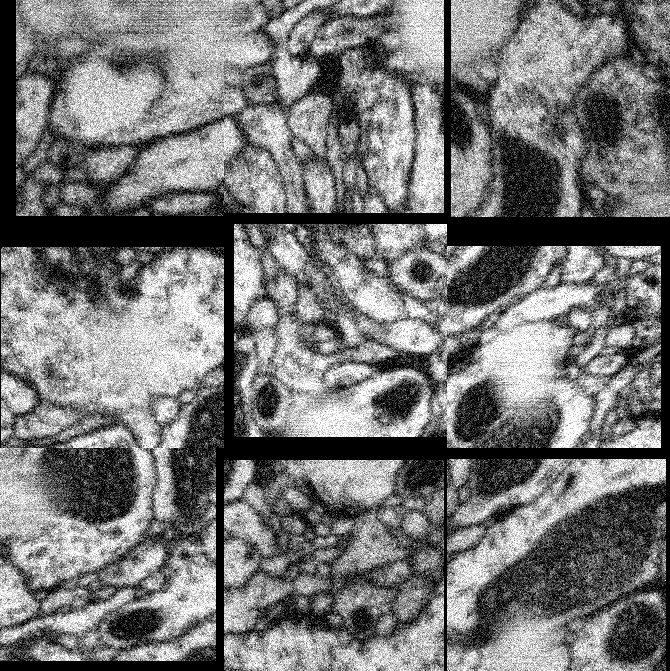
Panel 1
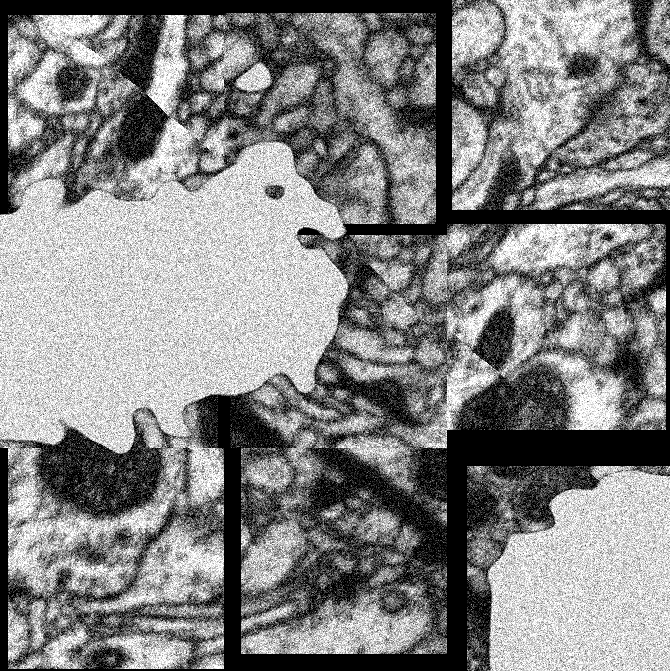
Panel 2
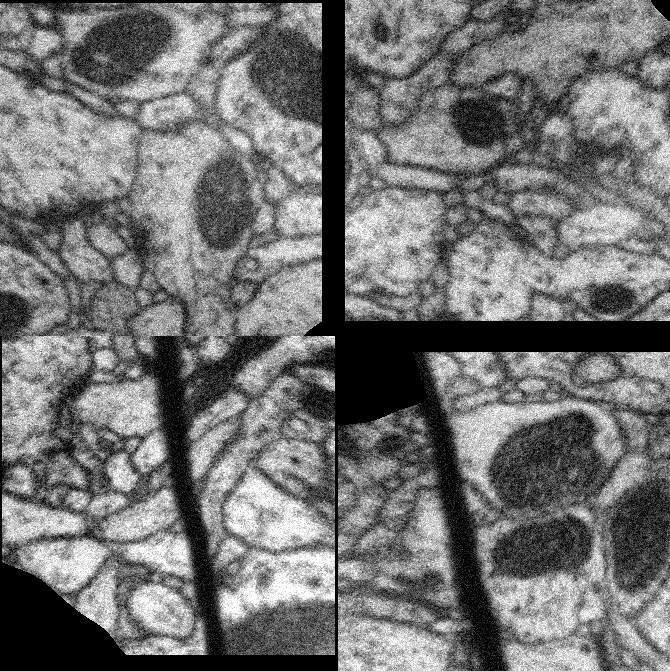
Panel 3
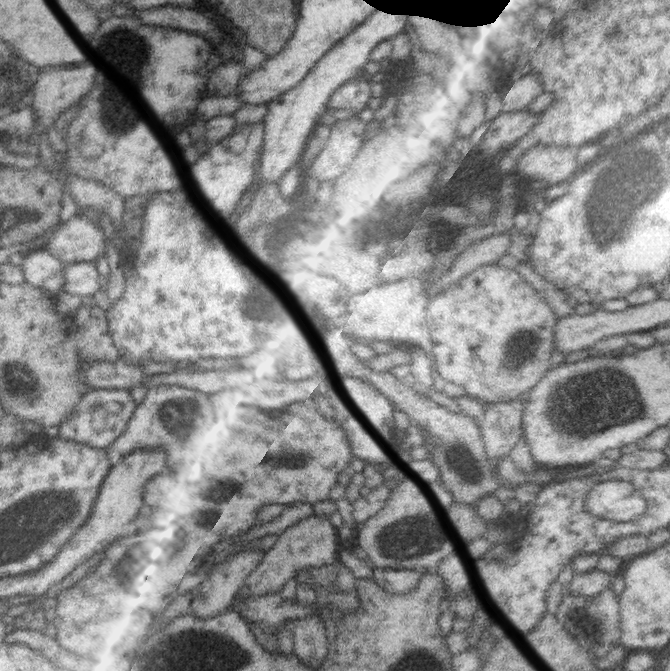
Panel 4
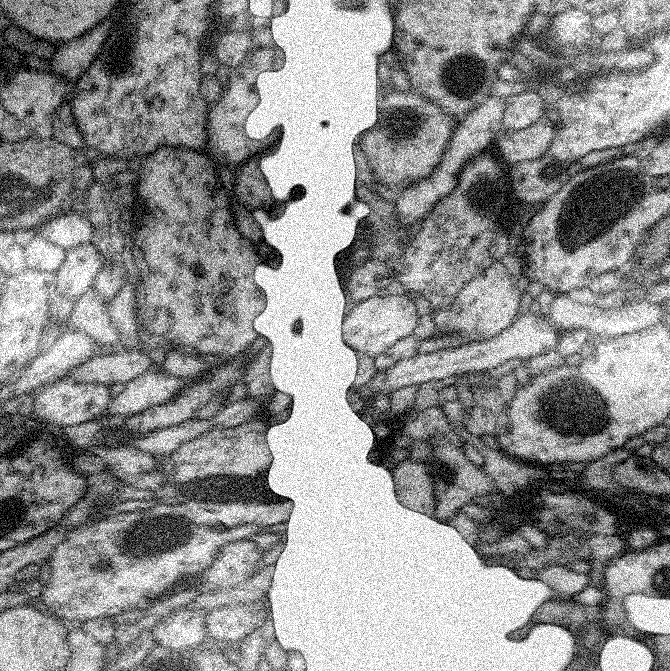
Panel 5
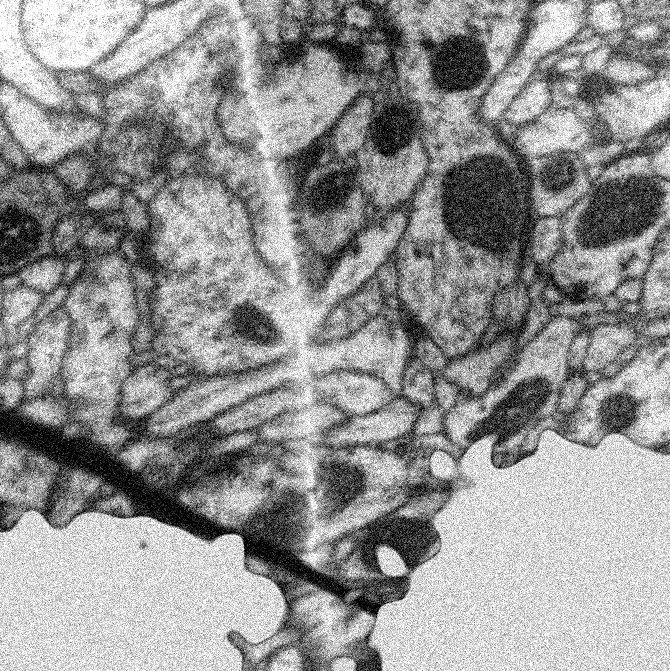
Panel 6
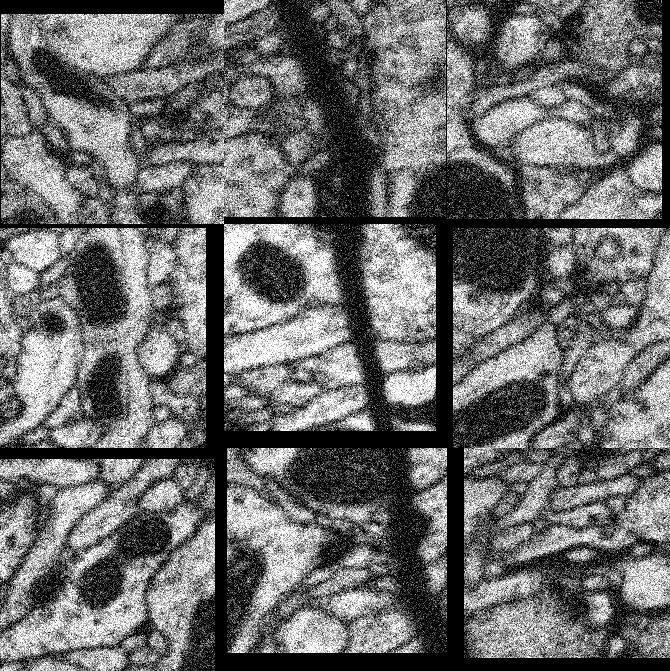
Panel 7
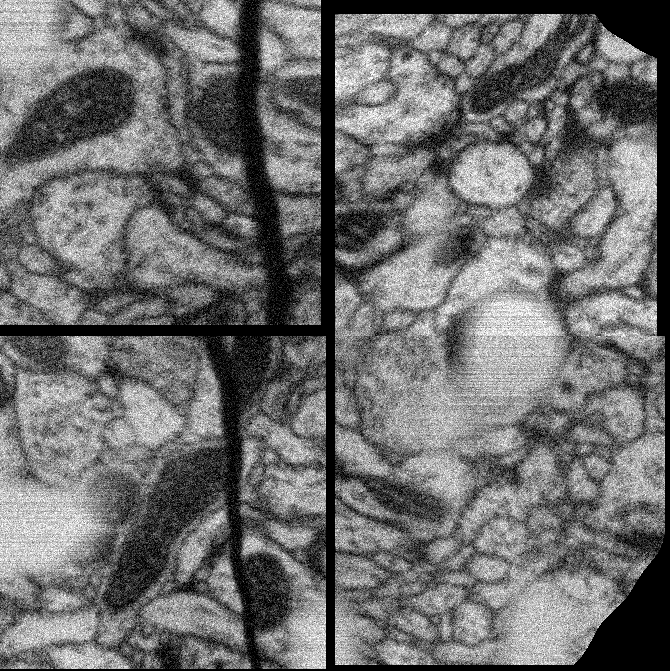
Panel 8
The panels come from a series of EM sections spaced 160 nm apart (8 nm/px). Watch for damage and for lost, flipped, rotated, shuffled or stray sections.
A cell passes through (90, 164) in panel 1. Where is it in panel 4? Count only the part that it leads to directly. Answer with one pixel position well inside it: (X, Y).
(79, 241)

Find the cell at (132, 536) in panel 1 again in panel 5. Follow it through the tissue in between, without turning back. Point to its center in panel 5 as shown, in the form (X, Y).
(10, 502)

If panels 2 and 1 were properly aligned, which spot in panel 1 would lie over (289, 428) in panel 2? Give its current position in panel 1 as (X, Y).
(292, 378)

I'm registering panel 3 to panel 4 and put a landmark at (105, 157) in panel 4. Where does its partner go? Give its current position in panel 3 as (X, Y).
(30, 296)

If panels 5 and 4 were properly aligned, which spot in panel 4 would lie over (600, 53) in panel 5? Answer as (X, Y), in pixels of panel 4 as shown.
(605, 4)

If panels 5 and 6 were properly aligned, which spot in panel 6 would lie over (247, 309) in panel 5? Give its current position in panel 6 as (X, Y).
(268, 333)

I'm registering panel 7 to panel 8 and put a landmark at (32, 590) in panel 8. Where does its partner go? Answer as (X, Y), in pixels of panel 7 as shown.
(28, 463)

